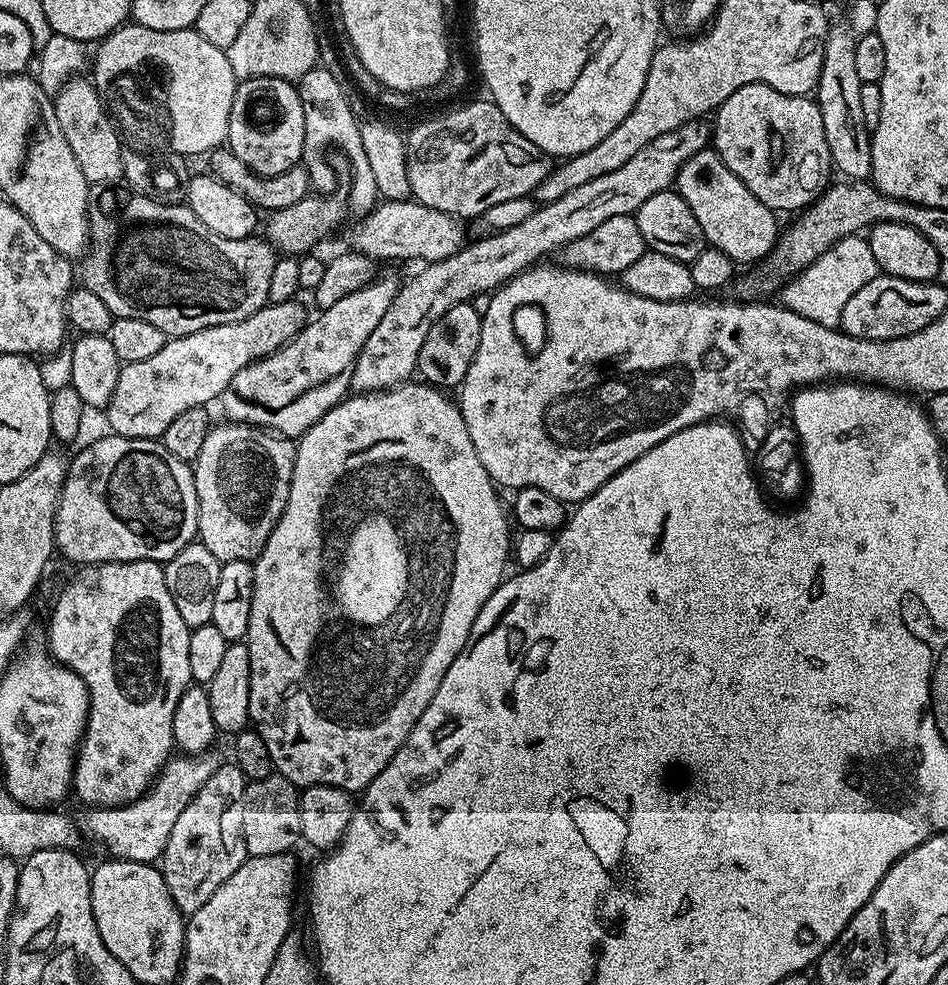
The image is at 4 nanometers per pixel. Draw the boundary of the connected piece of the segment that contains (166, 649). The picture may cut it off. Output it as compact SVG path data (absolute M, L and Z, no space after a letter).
M135 560L134 562L114 562L113 564L89 564L81 567L80 572L60 592L56 605L52 608L52 621L48 624L48 641L46 647L59 664L65 664L74 674L84 679L88 687L88 724L84 727L84 739L76 754L76 771L72 774L74 796L82 803L93 808L115 808L117 804L128 804L144 795L152 786L161 768L168 763L174 752L172 735L174 734L174 710L178 698L193 683L190 674L190 629L182 622L182 614L174 607L174 598L166 590L166 578L163 567L155 560Z

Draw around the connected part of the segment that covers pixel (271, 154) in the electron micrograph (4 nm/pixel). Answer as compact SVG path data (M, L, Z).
M250 77L237 83L226 141L234 158L246 162L254 174L277 176L303 161L305 138L300 89L293 81L282 77Z

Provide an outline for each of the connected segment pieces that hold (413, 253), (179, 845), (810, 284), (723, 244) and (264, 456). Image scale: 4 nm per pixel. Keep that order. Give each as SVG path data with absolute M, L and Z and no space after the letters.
M414 199L384 200L352 232L351 251L361 252L372 260L420 260L433 264L442 258L450 258L466 243L464 228L459 219L442 210L434 210Z
M234 762L221 763L220 769L194 794L194 798L178 814L174 830L166 842L162 857L164 881L170 890L170 898L185 917L192 916L209 899L238 866L249 857L246 850L246 838L242 834L240 807L244 797L246 778Z
M860 234L846 236L783 285L782 304L802 318L836 328L842 318L842 310L846 310L846 302L850 302L850 298L854 298L854 294L858 294L866 282L879 275L880 267L878 262L874 262L874 250L870 250L867 239Z
M715 147L704 148L682 165L676 175L674 191L683 198L686 206L690 206L690 210L694 210L694 218L698 218L698 226L702 226L705 241L711 247L722 250L722 254L736 261L737 265L755 265L776 247L777 213L750 194L750 190L734 175L730 166L722 162Z
M213 423L209 427L206 442L202 442L202 450L198 450L198 458L192 468L198 498L196 534L199 543L204 544L206 550L210 550L210 554L214 554L214 558L218 558L221 562L225 560L255 561L266 546L286 506L286 498L290 498L296 444L287 436L271 430L254 428L251 424L223 423Z

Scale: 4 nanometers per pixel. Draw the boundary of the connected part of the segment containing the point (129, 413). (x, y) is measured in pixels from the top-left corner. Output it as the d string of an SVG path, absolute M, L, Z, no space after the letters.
M299 299L268 304L260 308L250 318L242 318L242 322L234 322L226 326L210 326L198 334L189 336L177 336L169 339L150 358L142 358L142 362L130 362L124 364L118 374L118 386L114 386L114 394L110 398L106 409L108 424L113 433L135 440L155 440L163 437L166 426L178 418L178 414L191 408L211 405L230 386L230 378L238 374L246 366L250 366L263 356L277 352L286 342L304 329L310 319L310 313L300 305Z

